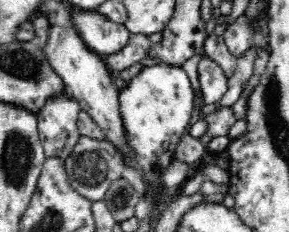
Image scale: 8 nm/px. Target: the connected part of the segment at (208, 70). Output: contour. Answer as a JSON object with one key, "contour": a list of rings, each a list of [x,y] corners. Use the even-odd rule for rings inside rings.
{"contour":[[[205,53],[199,60],[198,78],[203,104],[219,103],[227,92],[229,76]]]}

